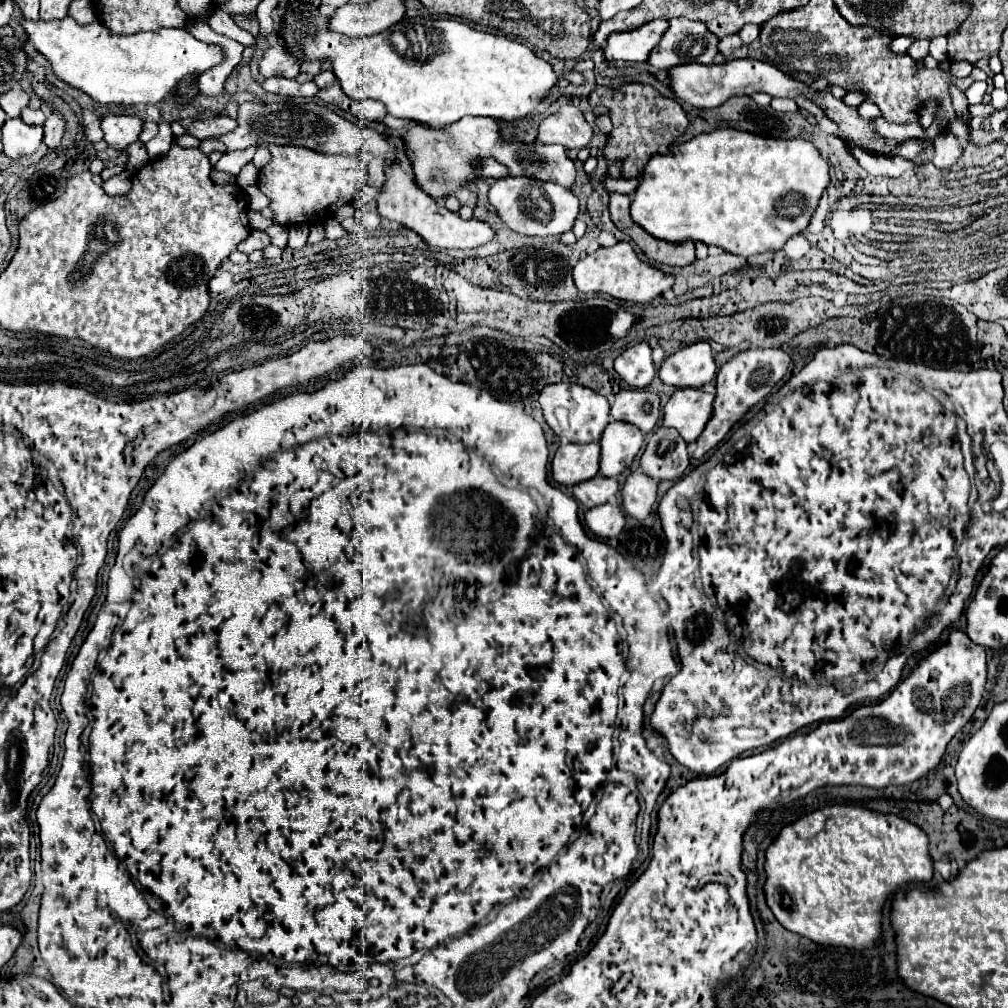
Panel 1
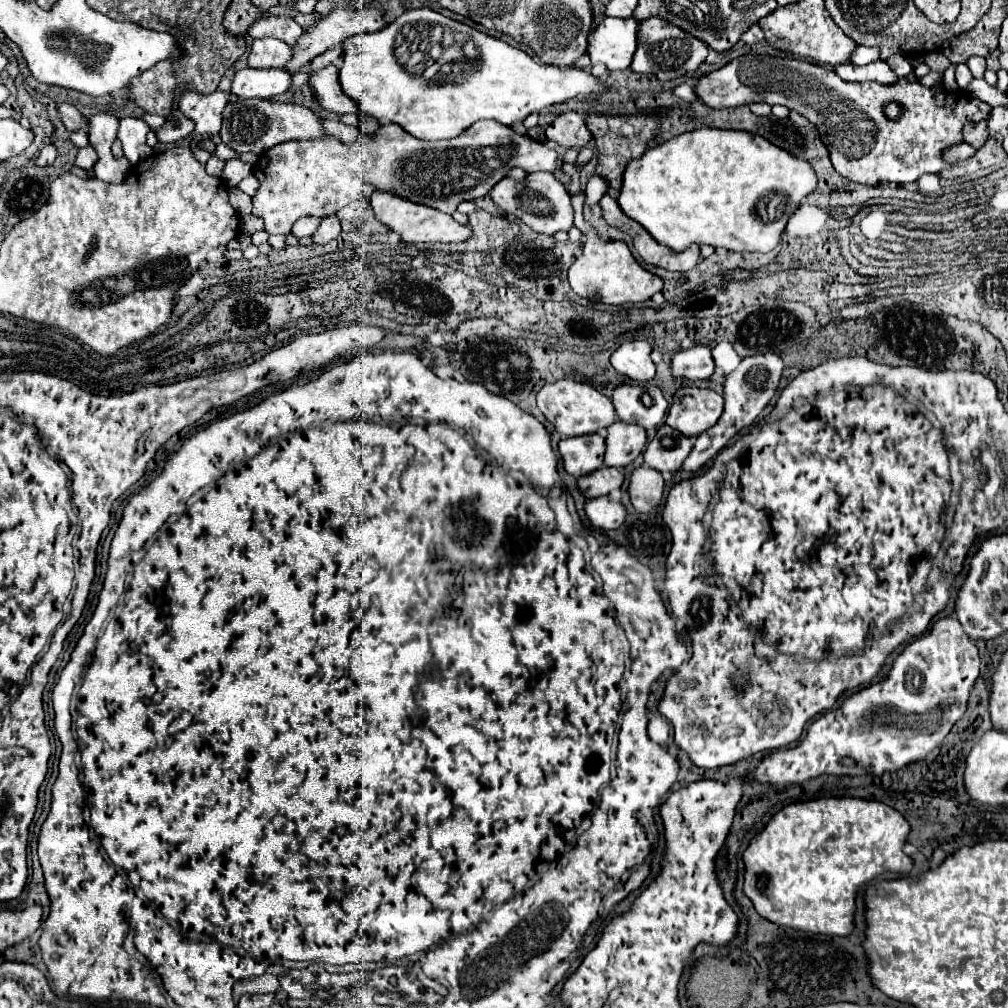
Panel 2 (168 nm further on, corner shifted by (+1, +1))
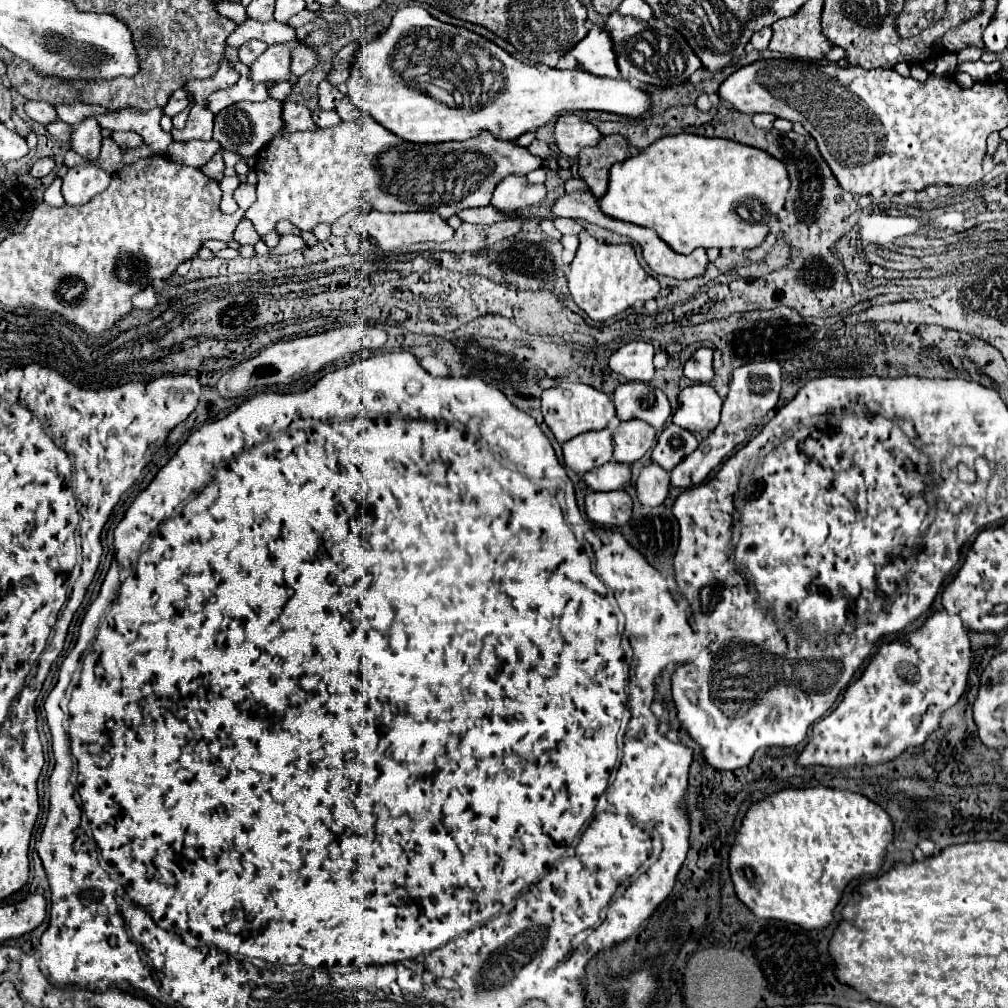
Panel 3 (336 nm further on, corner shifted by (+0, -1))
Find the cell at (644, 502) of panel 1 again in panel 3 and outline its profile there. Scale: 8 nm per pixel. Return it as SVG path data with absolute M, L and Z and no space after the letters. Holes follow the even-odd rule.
M657 464L645 466L637 478L637 500L643 506L659 506L667 498L669 492L669 472L659 468Z

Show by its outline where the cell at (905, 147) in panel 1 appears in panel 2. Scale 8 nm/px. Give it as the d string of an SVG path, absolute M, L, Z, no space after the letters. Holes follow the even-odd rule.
M746 54L732 60L724 68L700 78L696 94L712 108L766 102L770 106L782 104L802 114L820 132L836 172L850 182L866 186L878 186L880 182L904 186L916 182L922 174L940 174L952 168L942 160L942 152L964 142L962 128L966 122L978 124L988 120L992 112L992 106L970 94L966 98L962 90L946 92L946 104L938 106L932 88L922 86L918 80L898 78L898 82L890 86L878 82L846 82L830 66L824 68L808 60L770 54ZM890 102L902 108L896 120L884 114Z

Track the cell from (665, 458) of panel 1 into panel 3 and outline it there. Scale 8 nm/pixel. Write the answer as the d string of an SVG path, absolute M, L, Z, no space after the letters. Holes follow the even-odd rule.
M669 424L669 426L659 434L651 458L653 458L655 464L659 464L663 470L669 472L669 470L673 470L683 458L687 458L687 456L697 448L697 444L699 444L699 440L697 440L691 432L675 426L675 424Z

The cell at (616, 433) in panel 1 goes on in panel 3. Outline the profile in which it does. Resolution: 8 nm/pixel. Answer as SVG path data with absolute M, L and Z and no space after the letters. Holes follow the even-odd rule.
M643 420L621 422L613 432L613 460L623 464L633 464L639 460L655 440L655 430Z

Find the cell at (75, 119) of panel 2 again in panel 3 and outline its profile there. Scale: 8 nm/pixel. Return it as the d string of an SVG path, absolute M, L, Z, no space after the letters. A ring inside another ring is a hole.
M27 102L25 104L25 112L29 118L41 122L41 124L51 124L57 120L57 110L55 106L47 104L47 102Z

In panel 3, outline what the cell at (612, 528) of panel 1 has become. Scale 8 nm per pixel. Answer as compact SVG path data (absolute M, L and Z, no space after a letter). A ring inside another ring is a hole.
M625 490L613 492L587 492L585 514L587 518L603 528L617 528L631 518L631 498Z

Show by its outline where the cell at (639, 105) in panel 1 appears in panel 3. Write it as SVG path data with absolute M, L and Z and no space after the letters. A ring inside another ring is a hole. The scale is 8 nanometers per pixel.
M603 136L595 148L585 148L579 154L579 174L597 198L607 192L611 166L631 156L629 148L631 144L623 136Z

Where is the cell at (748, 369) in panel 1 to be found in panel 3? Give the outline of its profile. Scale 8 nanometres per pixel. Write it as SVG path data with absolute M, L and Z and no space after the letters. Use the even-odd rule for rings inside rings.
M777 360L749 362L735 368L729 382L729 394L723 400L719 426L713 432L709 432L707 438L701 440L699 448L691 456L687 456L683 464L677 464L675 470L671 470L671 484L679 488L691 488L701 484L709 476L709 472L715 466L719 466L727 454L735 450L735 446L743 444L747 436L751 436L757 430L763 416L777 406L779 390L781 390L781 366Z

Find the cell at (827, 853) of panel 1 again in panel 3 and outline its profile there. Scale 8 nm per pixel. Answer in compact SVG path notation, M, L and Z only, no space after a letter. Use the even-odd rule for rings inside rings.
M807 788L807 790L781 790L769 798L765 798L763 802L751 806L743 818L743 824L737 832L735 844L729 852L729 870L731 870L731 878L735 884L735 892L737 898L757 916L757 918L769 918L769 920L783 920L783 922L791 922L797 924L805 930L817 930L817 928L827 928L833 920L833 912L835 906L839 904L843 890L847 888L847 884L863 874L877 874L879 868L885 862L885 854L887 854L887 846L893 842L895 836L895 828L893 828L893 820L891 816L875 802L871 802L869 798L855 794L855 792L845 792L845 790L831 790L831 788Z

